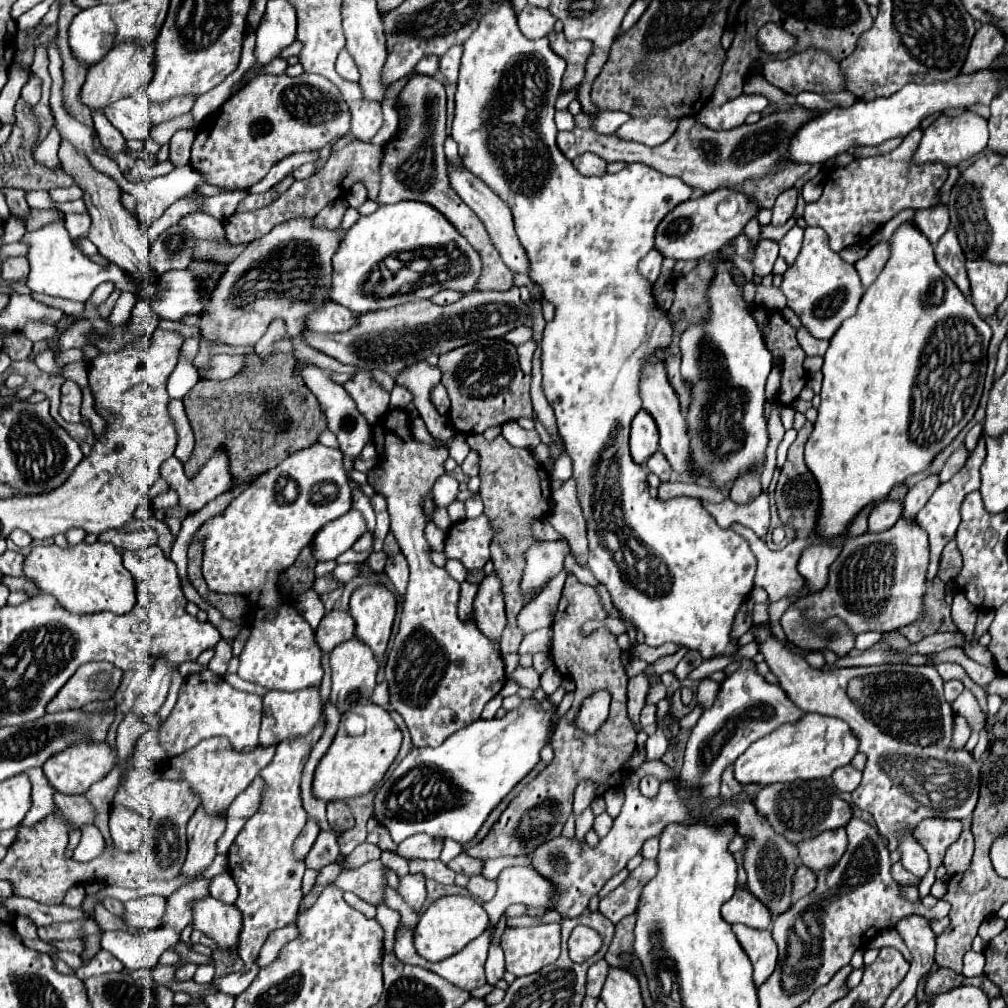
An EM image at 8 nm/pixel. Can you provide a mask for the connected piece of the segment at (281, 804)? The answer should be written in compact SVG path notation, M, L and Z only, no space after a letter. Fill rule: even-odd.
M315 727L309 737L293 737L293 741L281 741L281 745L277 745L273 761L259 773L275 797L263 797L257 813L247 819L245 827L235 839L235 845L229 849L229 871L235 879L235 885L239 887L239 899L235 907L243 913L239 957L243 960L244 968L213 980L221 993L239 995L251 985L259 973L257 959L267 935L277 927L289 925L295 919L295 913L303 899L301 881L305 863L293 857L293 841L299 837L301 829L307 823L307 813L299 797L299 781L303 765L307 763L309 753L319 737L321 727Z

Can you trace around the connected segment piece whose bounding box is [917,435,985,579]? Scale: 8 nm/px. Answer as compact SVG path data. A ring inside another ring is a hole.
M983 435L979 437L975 449L971 451L967 463L961 467L961 471L957 471L949 481L945 481L943 485L939 485L939 489L929 497L929 501L925 503L925 507L917 513L917 521L919 525L927 531L929 535L929 545L931 545L931 561L929 561L929 569L927 569L927 579L933 579L935 573L937 573L937 565L939 565L939 557L941 557L941 551L943 547L955 537L955 531L959 527L959 507L961 507L961 501L965 499L967 493L979 489L981 485L981 479L979 479L979 467L985 459L985 439Z

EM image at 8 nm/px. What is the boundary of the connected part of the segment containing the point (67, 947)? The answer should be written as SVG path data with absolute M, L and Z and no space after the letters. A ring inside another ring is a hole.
M71 939L71 941L59 941L59 943L53 943L57 949L61 951L71 951L71 953L77 953L79 957L83 957L85 953L85 943L83 939Z

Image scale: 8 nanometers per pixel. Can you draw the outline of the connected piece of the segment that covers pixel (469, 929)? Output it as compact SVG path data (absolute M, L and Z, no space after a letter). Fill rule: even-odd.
M457 895L441 897L435 903L431 903L429 909L423 911L419 917L419 923L413 933L415 951L423 959L427 959L427 957L445 957L447 959L455 953L459 953L469 941L479 937L485 931L487 921L489 921L489 917L477 901L473 901L469 897L457 897Z

